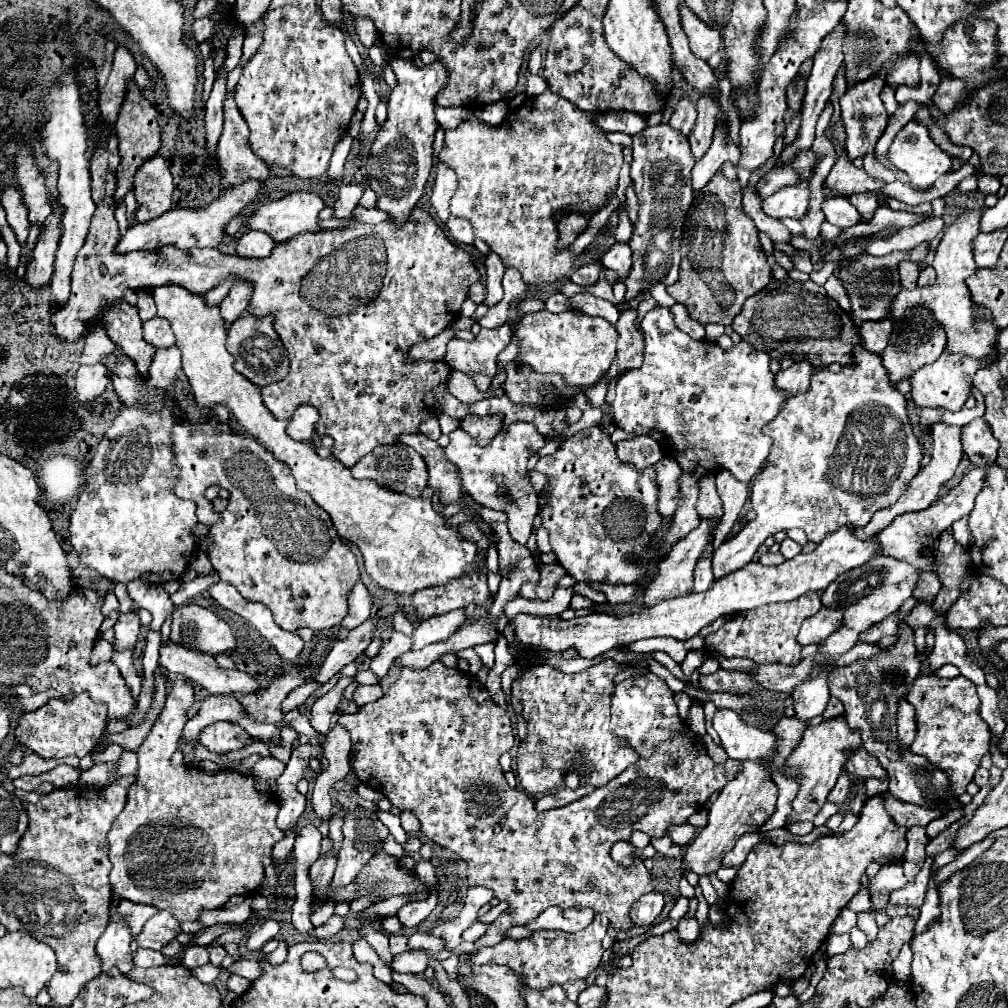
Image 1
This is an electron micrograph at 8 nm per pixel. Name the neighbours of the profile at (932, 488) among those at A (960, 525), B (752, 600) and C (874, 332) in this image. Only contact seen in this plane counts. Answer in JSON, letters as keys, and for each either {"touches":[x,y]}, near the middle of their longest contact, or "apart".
{"A":"apart","B":{"touches":[861,538]},"C":"apart"}

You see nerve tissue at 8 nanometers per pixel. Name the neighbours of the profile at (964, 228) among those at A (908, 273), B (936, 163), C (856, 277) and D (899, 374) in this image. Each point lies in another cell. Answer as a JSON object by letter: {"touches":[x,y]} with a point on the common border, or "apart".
{"A":{"touches":[910,289]},"B":"apart","C":{"touches":[892,301]},"D":{"touches":[934,316]}}

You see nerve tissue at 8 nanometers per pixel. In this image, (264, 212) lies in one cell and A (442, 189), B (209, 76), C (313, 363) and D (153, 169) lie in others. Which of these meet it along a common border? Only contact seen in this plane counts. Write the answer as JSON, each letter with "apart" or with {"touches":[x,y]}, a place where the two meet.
{"A":"apart","B":"apart","C":{"touches":[296,235]},"D":"apart"}

